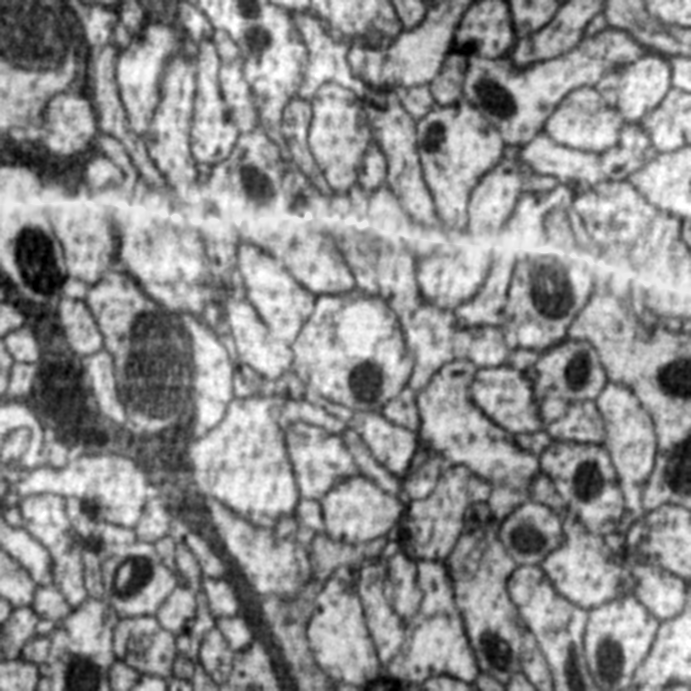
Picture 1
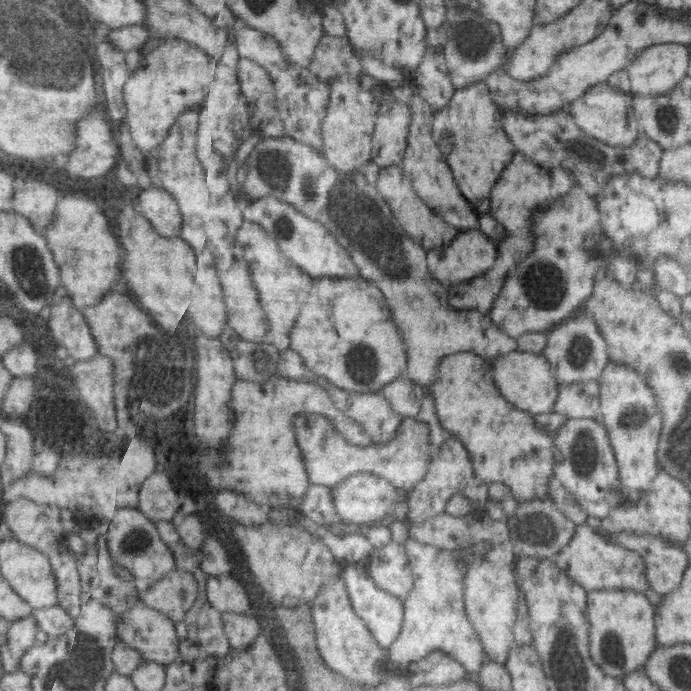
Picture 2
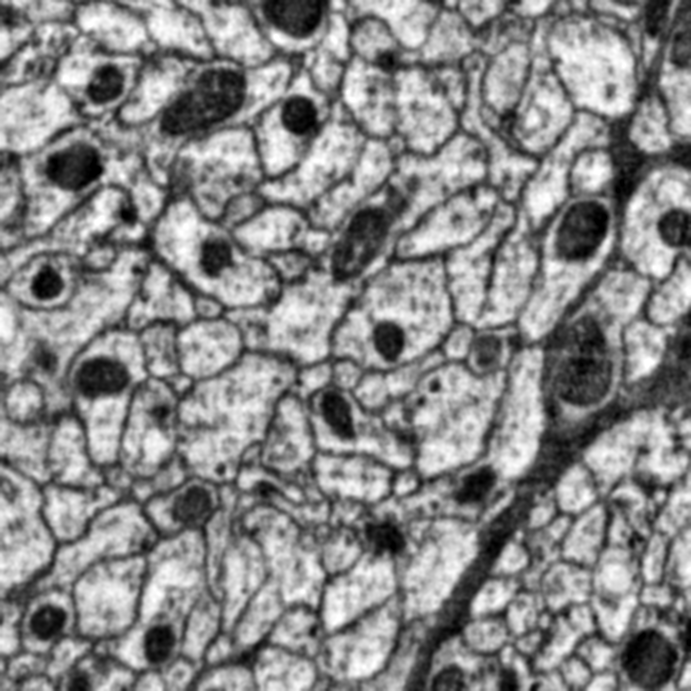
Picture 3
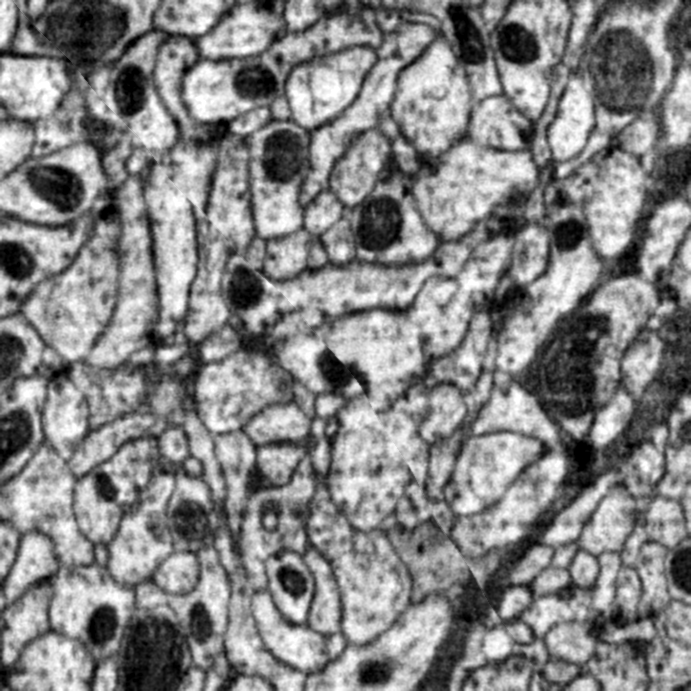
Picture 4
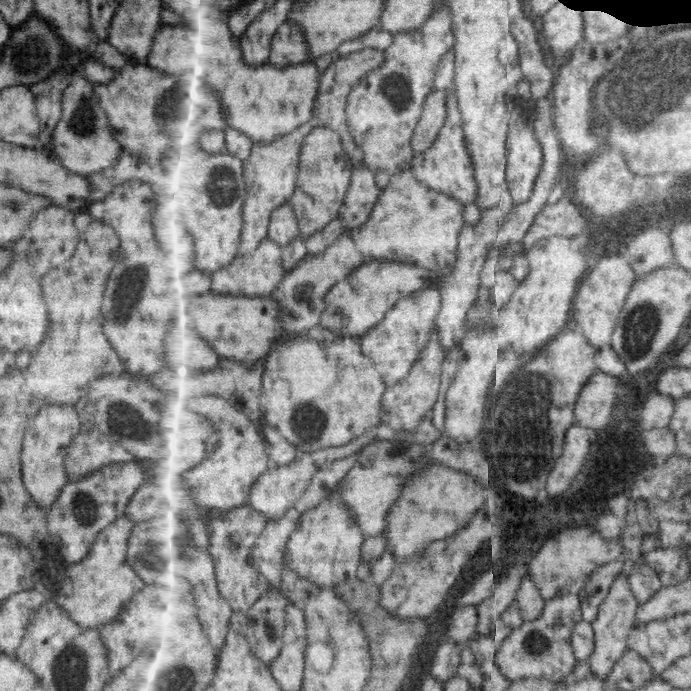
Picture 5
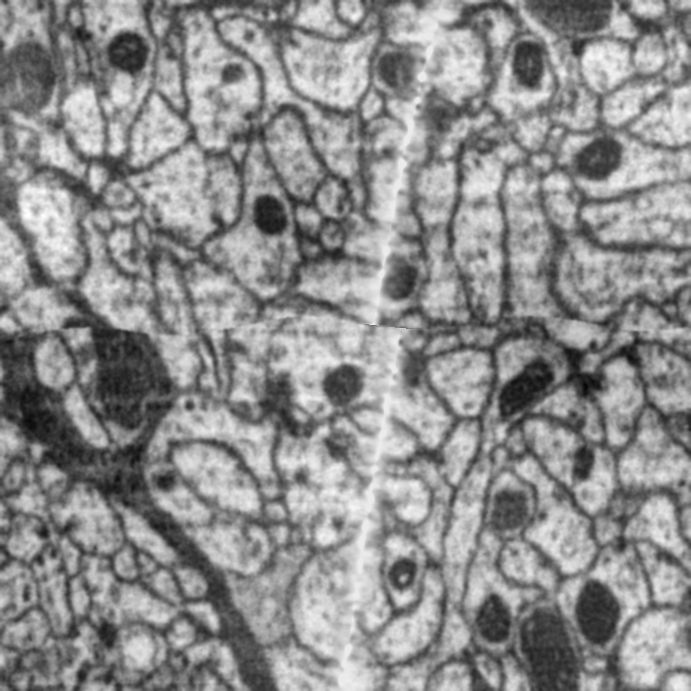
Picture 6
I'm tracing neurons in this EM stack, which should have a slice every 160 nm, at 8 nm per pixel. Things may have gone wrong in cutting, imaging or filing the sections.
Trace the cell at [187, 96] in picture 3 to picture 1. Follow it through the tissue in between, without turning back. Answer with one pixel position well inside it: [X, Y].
[581, 171]

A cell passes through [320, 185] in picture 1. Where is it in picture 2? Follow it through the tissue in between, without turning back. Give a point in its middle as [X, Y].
[302, 100]

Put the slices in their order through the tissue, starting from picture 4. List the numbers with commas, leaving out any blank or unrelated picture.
4, 6, 5, 1, 2, 3

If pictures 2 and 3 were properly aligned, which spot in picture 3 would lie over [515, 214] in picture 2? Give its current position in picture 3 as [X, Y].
[246, 185]

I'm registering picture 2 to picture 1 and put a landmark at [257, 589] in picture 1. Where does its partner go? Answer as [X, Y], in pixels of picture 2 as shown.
[251, 573]

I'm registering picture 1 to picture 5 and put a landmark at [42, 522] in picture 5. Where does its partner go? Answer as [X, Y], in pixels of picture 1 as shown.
[630, 500]

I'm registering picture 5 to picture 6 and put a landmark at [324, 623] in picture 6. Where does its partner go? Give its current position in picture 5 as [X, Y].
[344, 659]

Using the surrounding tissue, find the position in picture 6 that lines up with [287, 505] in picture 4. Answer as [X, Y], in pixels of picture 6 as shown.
[401, 497]

